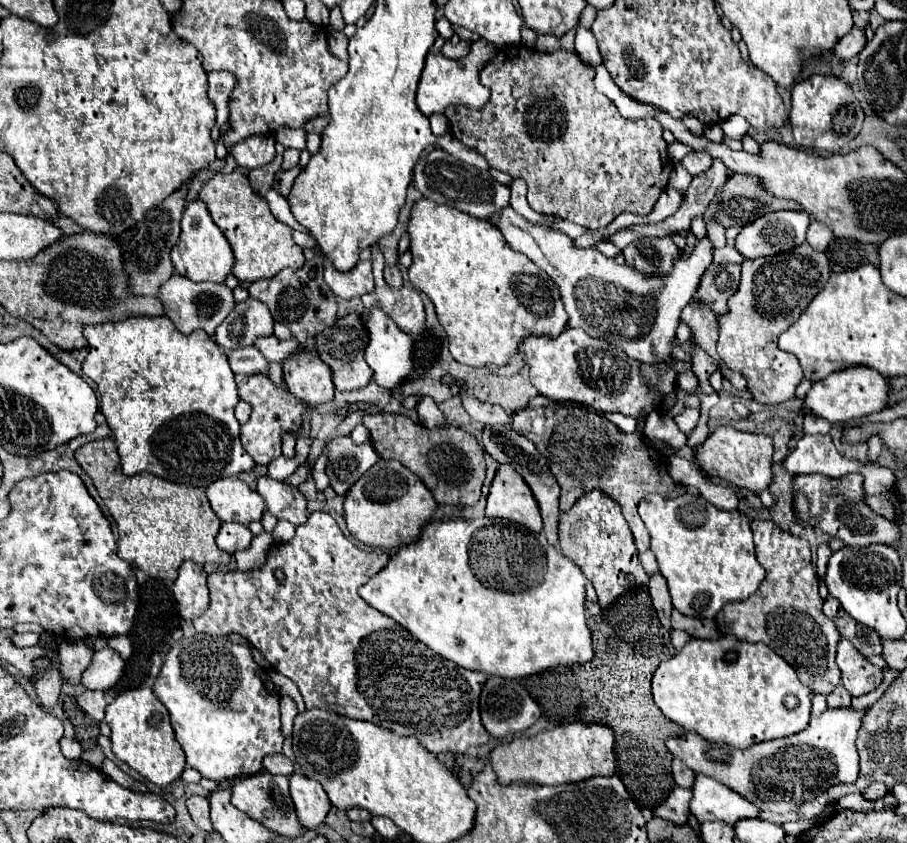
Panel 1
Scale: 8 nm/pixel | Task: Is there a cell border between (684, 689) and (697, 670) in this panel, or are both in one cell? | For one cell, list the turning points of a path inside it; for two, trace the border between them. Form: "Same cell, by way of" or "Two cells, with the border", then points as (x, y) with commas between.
Same cell, by way of (684, 676)

